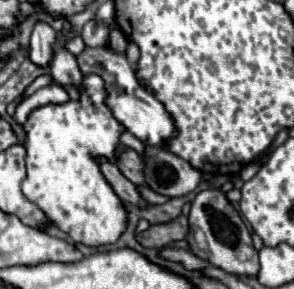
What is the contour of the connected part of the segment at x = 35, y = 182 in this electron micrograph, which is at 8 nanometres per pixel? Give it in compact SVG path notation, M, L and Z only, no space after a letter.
M85 74L79 100L45 104L31 110L25 130L27 178L23 194L47 216L49 224L63 230L73 242L85 246L115 244L127 228L127 210L113 186L105 180L99 158L117 162L121 154L121 134L127 130L105 104L109 92L99 74Z

